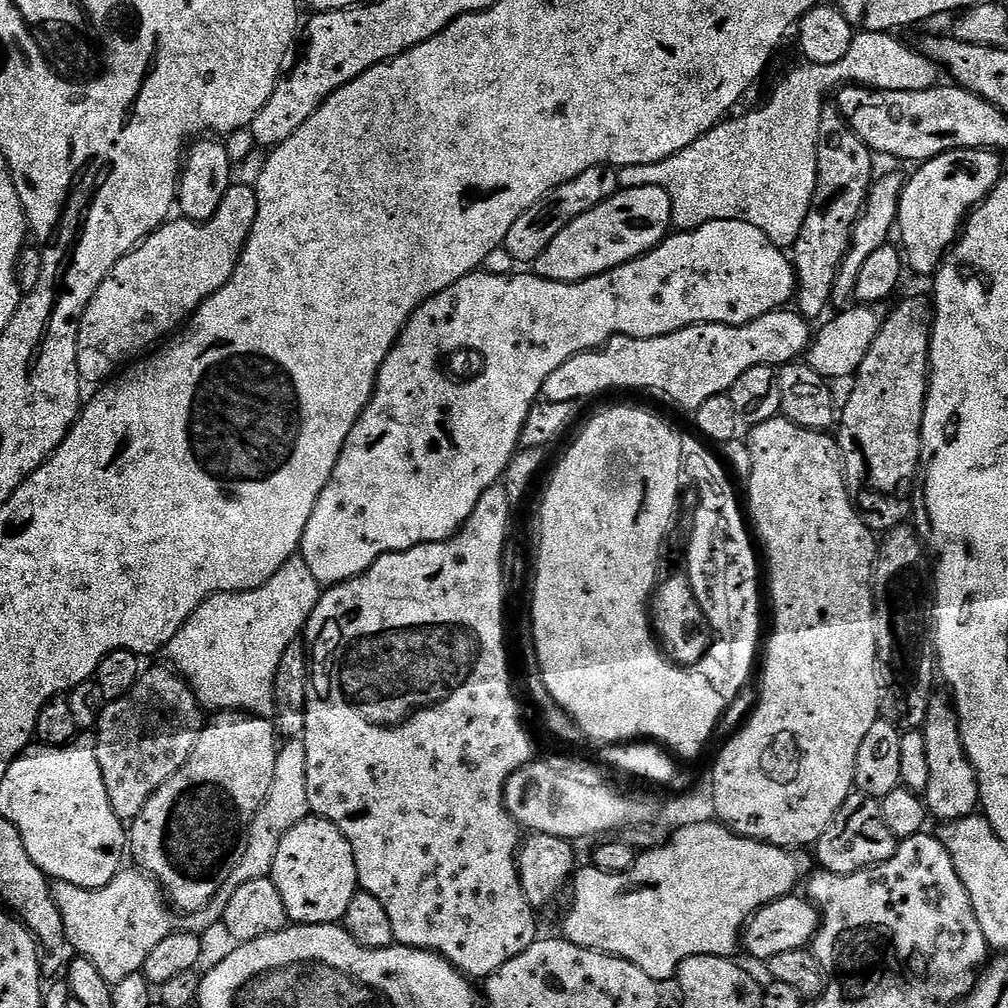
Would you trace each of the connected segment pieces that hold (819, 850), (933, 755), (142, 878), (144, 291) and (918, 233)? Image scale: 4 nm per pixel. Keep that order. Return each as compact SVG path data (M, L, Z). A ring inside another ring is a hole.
M856 790L849 796L848 801L838 810L838 814L830 822L830 826L822 834L822 838L816 841L814 851L816 851L816 860L821 869L825 872L834 874L854 874L863 868L873 868L876 864L886 862L894 858L898 841L896 836L886 824L880 812L880 800L874 796L865 796L863 792Z
M933 695L922 731L926 742L926 758L930 761L930 786L926 786L922 794L924 803L928 806L929 817L933 821L947 822L977 815L980 808L980 782L964 749L960 720L947 695Z
M122 870L101 888L83 888L61 880L52 884L54 902L62 914L62 922L66 926L66 938L70 942L73 953L77 957L89 960L98 970L98 974L102 974L102 978L106 978L106 982L111 985L122 982L122 978L130 978L130 974L141 971L147 956L174 928L171 918L168 917L170 908L161 885L157 884L147 872L135 871Z
M233 183L223 196L214 218L195 221L180 216L165 221L165 224L158 231L152 232L135 251L123 256L95 291L94 298L80 320L76 361L81 379L85 383L103 383L118 370L118 366L146 349L149 351L154 346L152 344L170 333L180 322L185 323L209 297L218 289L224 288L240 261L245 242L253 230L258 208L255 187Z
M955 148L949 152L938 154L932 160L923 161L913 176L907 177L904 193L900 199L900 209L896 219L899 247L906 257L906 264L920 276L935 277L940 264L948 254L948 249L960 239L960 233L973 210L988 198L999 182L1002 169L995 151L987 148Z

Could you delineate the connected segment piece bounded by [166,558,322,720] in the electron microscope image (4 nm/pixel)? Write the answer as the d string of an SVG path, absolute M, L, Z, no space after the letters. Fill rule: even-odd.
M287 560L278 574L270 578L270 582L258 586L252 592L219 592L202 602L198 610L190 614L182 630L170 638L166 649L167 659L171 667L187 680L194 690L196 701L205 709L247 712L261 716L264 720L272 720L276 714L274 680L278 674L278 662L282 662L286 646L290 646L305 631L310 614L320 600L321 591L322 586L314 574L310 574L310 566L306 566L304 560Z

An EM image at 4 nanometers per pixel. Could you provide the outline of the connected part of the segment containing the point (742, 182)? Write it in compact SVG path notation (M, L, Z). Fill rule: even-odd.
M857 31L852 45L842 62L830 66L805 63L804 68L796 68L776 89L772 97L761 108L740 116L737 120L725 119L715 128L698 138L686 150L653 164L639 164L619 169L621 188L638 186L658 186L666 190L672 199L672 228L689 232L706 222L737 220L758 226L762 234L770 238L779 248L788 250L806 222L806 214L816 193L816 147L818 146L818 122L826 106L824 100L837 86L863 86L882 90L926 90L937 87L937 65L933 64L923 51L911 48L900 41L901 37L887 32Z

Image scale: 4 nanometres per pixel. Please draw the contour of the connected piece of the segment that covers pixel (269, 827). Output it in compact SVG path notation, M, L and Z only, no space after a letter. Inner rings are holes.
M288 738L279 745L280 753L274 762L274 782L266 802L258 810L252 823L252 833L246 855L238 862L238 870L230 874L224 888L212 899L211 904L202 912L189 915L187 931L204 934L212 923L219 921L224 915L224 907L234 898L234 890L238 886L246 886L251 880L267 880L271 877L274 858L278 858L278 846L282 846L282 838L298 826L298 822L309 819L308 799L306 798L306 746L303 739Z

